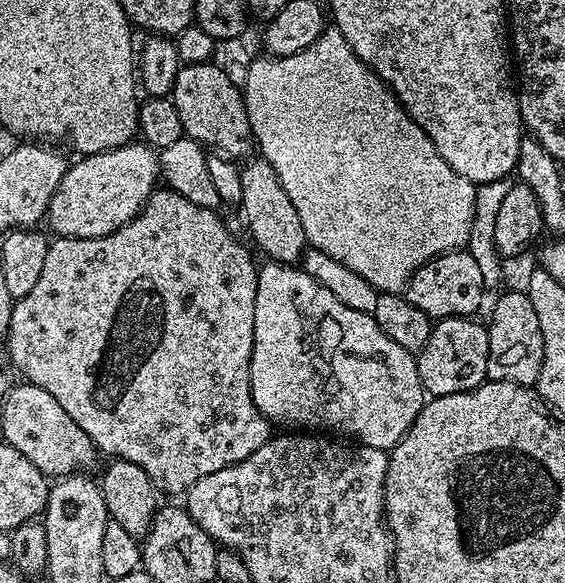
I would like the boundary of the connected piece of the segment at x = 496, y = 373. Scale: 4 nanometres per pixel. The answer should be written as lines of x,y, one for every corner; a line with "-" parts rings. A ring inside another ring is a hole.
528,292
505,293
493,305
493,314
487,320
489,330
489,354
487,354
486,378
490,381
510,381
530,387
536,386
543,363
543,331
539,331
539,319
535,307
531,307

